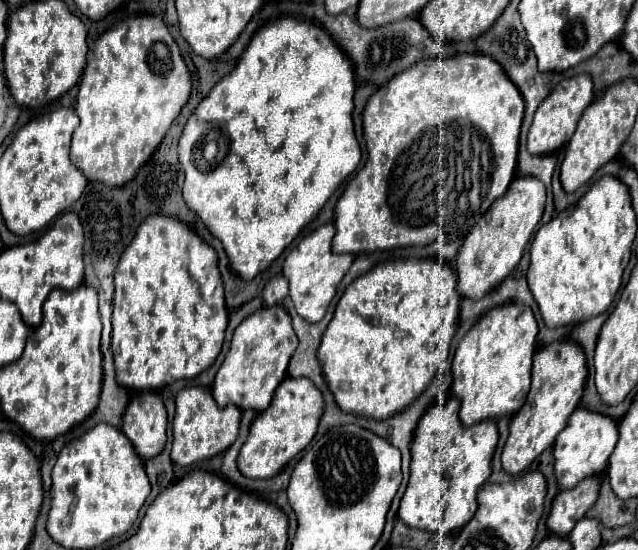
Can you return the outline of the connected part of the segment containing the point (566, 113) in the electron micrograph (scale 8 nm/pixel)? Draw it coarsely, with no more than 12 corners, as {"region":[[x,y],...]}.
{"region":[[589,74],[561,80],[537,108],[531,154],[551,154],[573,136],[595,90]]}

